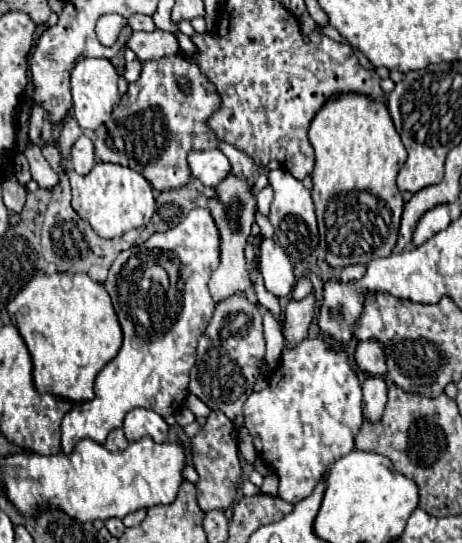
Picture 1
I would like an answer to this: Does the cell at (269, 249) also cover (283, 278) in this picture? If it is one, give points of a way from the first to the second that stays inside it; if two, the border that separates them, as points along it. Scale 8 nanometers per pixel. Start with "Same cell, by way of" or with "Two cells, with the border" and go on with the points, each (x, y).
Same cell, by way of (268, 263)

